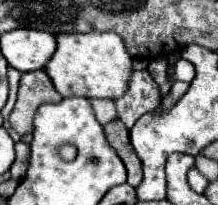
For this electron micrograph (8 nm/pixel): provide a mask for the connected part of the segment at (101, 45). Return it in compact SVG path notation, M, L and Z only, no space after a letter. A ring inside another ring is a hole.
M112 31L60 33L56 37L56 53L50 57L44 71L62 97L118 99L130 85L132 57L128 55L124 41Z

